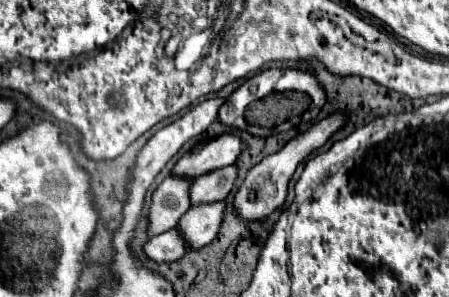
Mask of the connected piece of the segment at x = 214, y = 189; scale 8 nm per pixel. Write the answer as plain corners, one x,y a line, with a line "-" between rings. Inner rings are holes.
236,166
220,168
216,172
210,172
210,176
194,180
194,184
190,186
190,204
196,206
196,204
222,202
232,190
234,180
236,180

